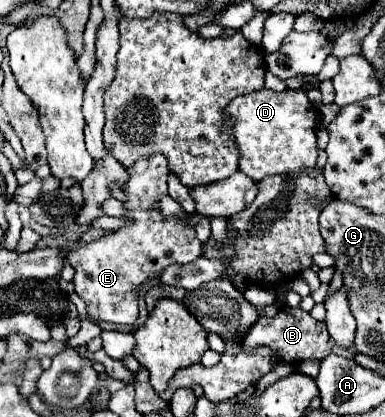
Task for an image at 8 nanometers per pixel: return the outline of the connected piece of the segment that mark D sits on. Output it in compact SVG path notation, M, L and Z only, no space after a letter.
M258 90L252 94L242 94L224 108L224 114L228 118L234 144L240 152L238 170L254 182L260 182L272 174L308 172L316 164L318 108L308 102L306 92Z

